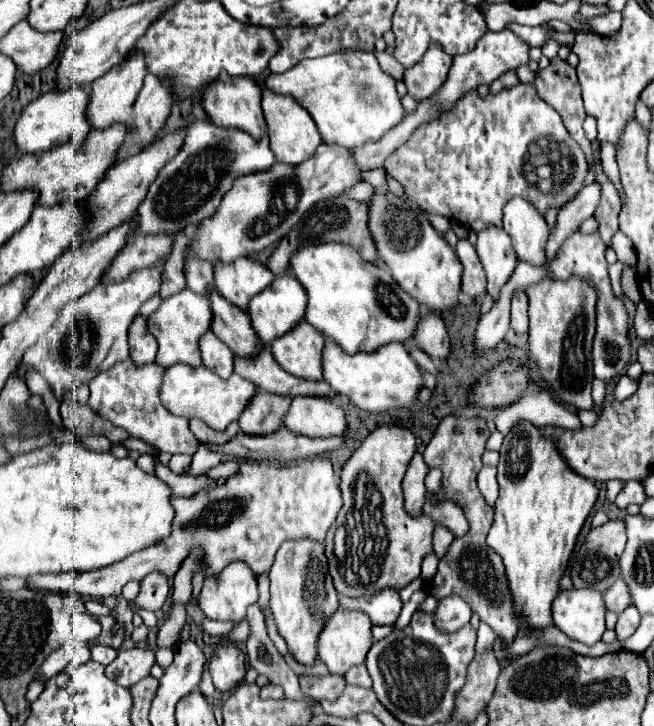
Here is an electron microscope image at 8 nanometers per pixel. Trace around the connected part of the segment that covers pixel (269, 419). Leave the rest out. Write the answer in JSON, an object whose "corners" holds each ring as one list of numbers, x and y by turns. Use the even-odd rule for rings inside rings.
{"corners":[[258,390,240,414,238,424,246,434,270,434,280,428,280,418,284,418,284,410,288,410,288,406,290,398]]}

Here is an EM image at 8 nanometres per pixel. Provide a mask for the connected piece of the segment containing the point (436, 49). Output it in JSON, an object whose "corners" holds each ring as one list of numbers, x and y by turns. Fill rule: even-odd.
{"corners":[[432,44,420,62,404,70,404,84,408,88,408,94,416,102,430,98,446,82,450,66,452,56,446,54,440,44]]}

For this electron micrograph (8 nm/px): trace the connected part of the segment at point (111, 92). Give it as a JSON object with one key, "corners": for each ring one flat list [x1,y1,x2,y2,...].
{"corners":[[126,58,120,66,114,66,108,74,96,79,91,85,86,113,92,129,104,130,116,123,128,128,128,136,116,152,116,162,126,160,138,154,142,148,150,146,170,116,172,98,168,98,168,90,164,90,164,86,160,86,160,82,152,78,152,74,148,74,146,78,144,76,144,62,136,62,136,58]]}

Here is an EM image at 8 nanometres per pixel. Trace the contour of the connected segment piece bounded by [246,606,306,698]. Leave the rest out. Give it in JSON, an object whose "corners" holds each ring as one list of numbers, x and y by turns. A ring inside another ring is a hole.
{"corners":[[250,606,246,620,250,624,250,636,246,640,246,654,250,666,258,674,264,674,270,682,280,684,284,688,286,698,306,698,304,694,300,694,298,676,292,672,292,668,286,664,286,660,280,656,280,652,268,638,260,608]]}

